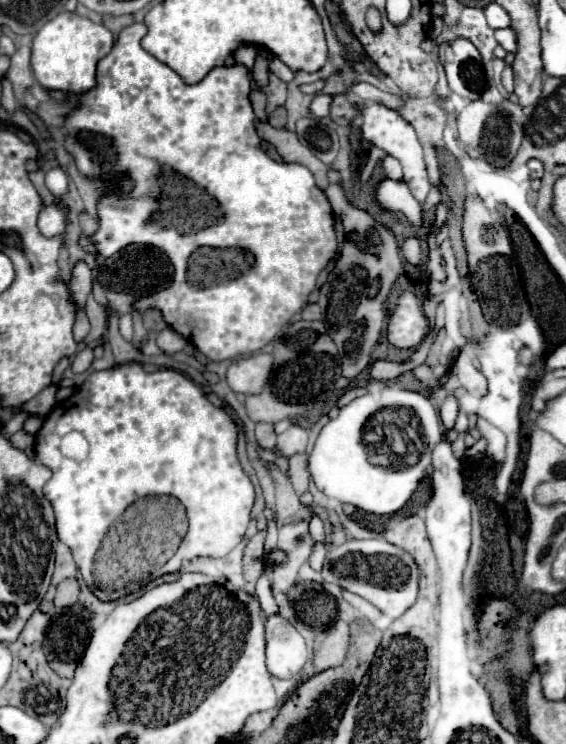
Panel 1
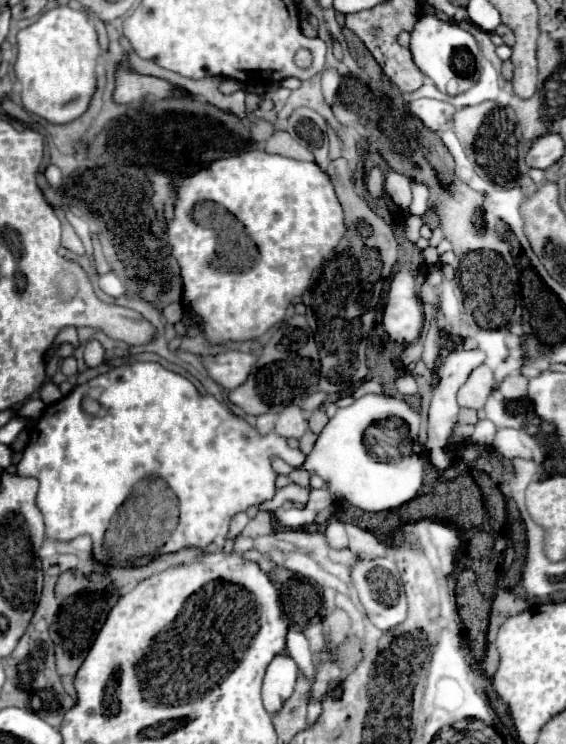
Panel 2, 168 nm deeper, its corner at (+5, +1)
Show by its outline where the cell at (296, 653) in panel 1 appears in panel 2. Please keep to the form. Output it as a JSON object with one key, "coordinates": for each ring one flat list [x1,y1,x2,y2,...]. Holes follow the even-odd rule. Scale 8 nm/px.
{"coordinates":[[276,655,268,669,266,669,266,677,264,677,264,685,262,685,262,699,264,699,264,707,272,713,278,711,282,707,282,703,292,695,294,691,294,683,298,677,298,665,296,661,288,655]]}

